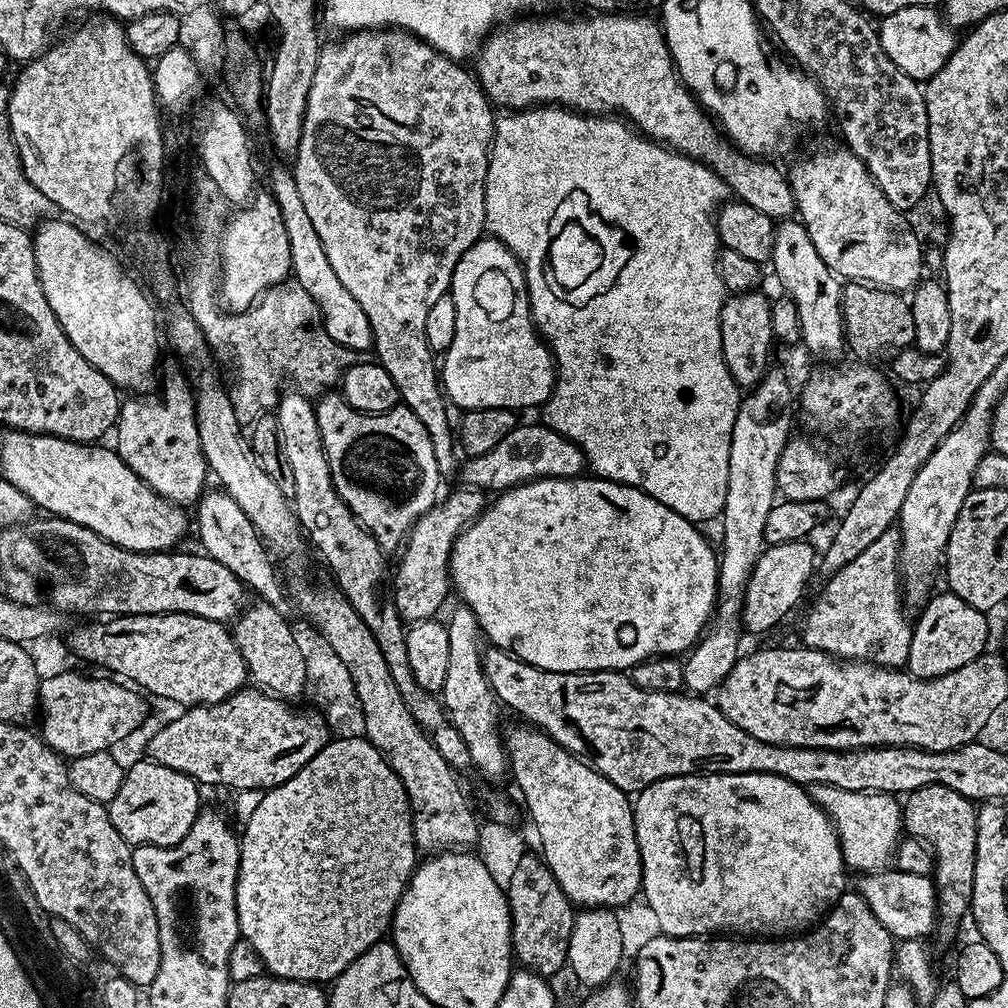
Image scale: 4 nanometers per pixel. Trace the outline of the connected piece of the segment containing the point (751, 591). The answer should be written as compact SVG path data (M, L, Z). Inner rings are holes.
M791 540L790 542L782 542L781 544L773 544L771 546L765 547L764 551L761 552L760 557L758 558L758 562L754 566L754 570L752 571L752 576L748 580L748 592L744 595L744 618L743 621L746 625L747 631L751 632L768 632L772 627L775 626L776 623L779 622L780 619L783 618L784 615L787 614L788 611L791 610L792 607L795 606L796 603L800 600L800 595L804 592L804 587L808 584L808 579L811 578L812 572L814 576L814 569L818 564L818 552L815 552L814 549L811 548L811 543L808 540Z

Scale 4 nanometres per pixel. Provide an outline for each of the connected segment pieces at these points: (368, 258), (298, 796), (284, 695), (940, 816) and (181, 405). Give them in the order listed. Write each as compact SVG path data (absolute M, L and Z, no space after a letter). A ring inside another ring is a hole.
M403 28L352 30L345 36L348 36L345 40L336 40L328 45L325 43L317 58L317 69L314 70L309 97L306 98L301 140L297 143L294 153L294 160L296 160L294 175L298 182L298 194L302 194L306 214L310 214L310 222L314 222L314 230L318 230L322 250L326 250L326 258L330 258L330 266L334 266L334 274L338 274L342 286L350 290L354 302L358 302L358 306L366 310L366 318L370 318L375 359L384 367L386 374L394 378L394 386L398 386L403 407L410 409L418 418L418 422L426 426L426 434L430 434L430 446L434 446L434 462L438 462L441 477L455 477L458 472L458 459L456 460L458 440L454 435L453 421L452 424L448 421L449 405L446 403L446 393L438 379L438 360L426 342L426 317L434 307L434 302L438 302L438 298L449 295L452 275L462 254L466 254L470 246L477 244L486 232L484 215L486 214L488 153L492 150L492 136L496 132L494 105L484 89L480 87L475 75L469 69L468 72L464 69L467 67L463 63L442 55L424 40L418 39L410 32L405 32Z
M342 736L339 738L329 739L322 750L318 750L318 754L314 754L314 758L310 758L310 762L306 762L306 766L302 766L302 770L298 770L298 774L294 774L294 778L290 778L286 782L282 782L276 788L269 788L264 793L262 802L251 815L247 823L243 825L244 830L239 837L240 842L240 877L236 879L236 909L238 910L238 926L243 939L250 942L250 946L254 948L258 954L258 958L264 963L265 969L271 975L282 978L283 980L301 980L307 984L327 985L329 982L335 981L336 977L341 976L346 970L346 966L350 966L350 962L354 962L366 950L370 950L370 946L381 943L385 939L386 933L389 931L392 923L392 916L396 912L398 902L402 898L402 894L406 890L408 880L412 873L418 867L418 849L414 842L414 834L412 833L412 807L408 804L408 795L402 786L402 782L398 778L398 774L394 774L394 770L386 762L386 758L374 747L370 741L365 740L363 736Z
M263 602L249 603L243 613L236 617L231 634L235 638L235 644L247 662L249 677L261 688L281 699L290 702L295 701L303 691L307 689L308 679L306 678L306 660L302 655L302 650L298 647L298 642L294 639L292 624L285 613L280 612L274 606Z
M931 784L907 793L902 800L902 828L907 835L921 840L932 849L934 867L931 877L936 885L936 914L938 923L934 929L934 937L940 944L952 944L956 940L956 927L963 916L969 915L972 907L972 891L974 890L974 866L976 865L976 847L978 846L978 808L973 801L966 799L958 790L950 790L950 786Z
M180 371L172 372L165 378L160 396L152 395L140 394L121 403L120 419L117 420L114 429L114 437L116 436L114 451L123 458L126 466L130 466L130 470L134 470L134 474L138 474L138 478L142 478L142 482L146 482L146 486L153 488L159 496L166 498L171 504L195 505L206 491L204 483L210 480L210 473L206 458L202 454L202 442L198 438L194 393L185 373Z

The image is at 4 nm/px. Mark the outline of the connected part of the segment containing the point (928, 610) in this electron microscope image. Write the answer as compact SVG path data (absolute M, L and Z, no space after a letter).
M949 592L933 595L921 609L921 616L913 625L908 655L907 671L920 680L929 680L948 674L959 666L966 665L983 655L987 642L987 620L985 613L970 606L962 598Z

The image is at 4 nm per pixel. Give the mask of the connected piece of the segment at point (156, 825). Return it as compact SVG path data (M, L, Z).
M141 758L137 764L128 764L122 786L118 786L118 794L108 803L108 817L114 822L114 830L122 834L126 843L139 846L153 844L159 848L169 848L182 838L194 826L196 817L202 811L200 805L201 785L191 780L178 770L170 770L170 766L156 764L153 760Z

